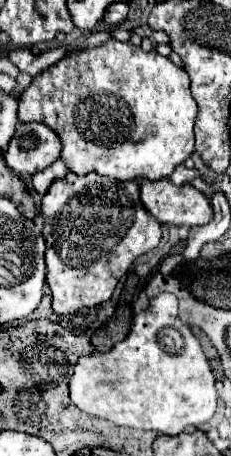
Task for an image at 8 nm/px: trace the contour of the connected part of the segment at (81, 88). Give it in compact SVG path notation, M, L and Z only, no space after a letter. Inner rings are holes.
M107 40L105 44L101 44L101 60L81 60L87 58L87 52L79 54L73 52L69 56L65 56L63 60L59 60L57 64L53 64L51 68L47 68L45 72L37 74L29 88L25 88L19 96L19 120L21 122L43 122L47 124L61 140L63 150L61 150L61 160L65 162L65 166L79 176L87 176L91 172L97 172L101 176L107 176L111 180L135 180L135 178L149 178L149 180L161 180L167 178L179 164L183 164L191 152L193 152L193 144L195 144L195 136L193 136L193 126L195 126L195 118L197 118L197 104L191 96L189 90L189 76L183 68L175 66L169 58L157 54L155 50L151 52L143 52L139 46L133 46L131 42L117 42L117 40Z

